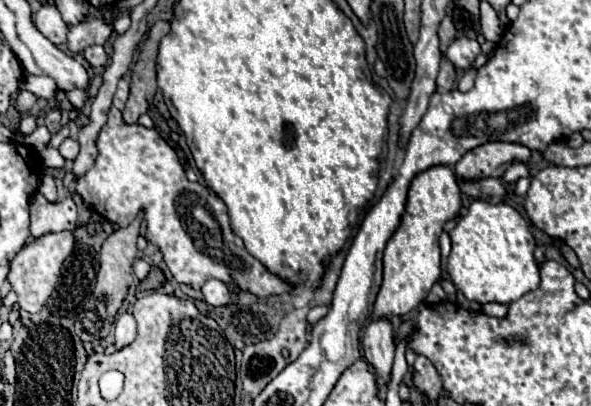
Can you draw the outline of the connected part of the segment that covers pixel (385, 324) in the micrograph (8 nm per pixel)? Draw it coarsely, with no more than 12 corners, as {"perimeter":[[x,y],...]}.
{"perimeter":[[389,318],[369,320],[361,344],[379,386],[395,352]]}

